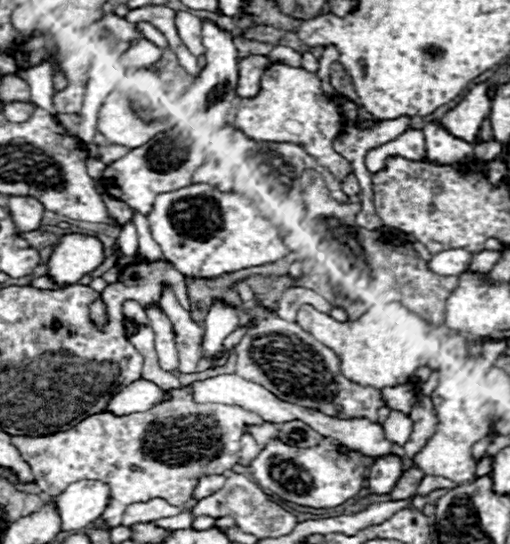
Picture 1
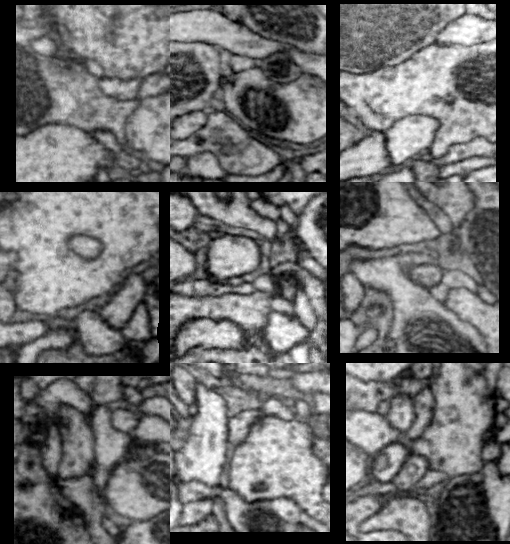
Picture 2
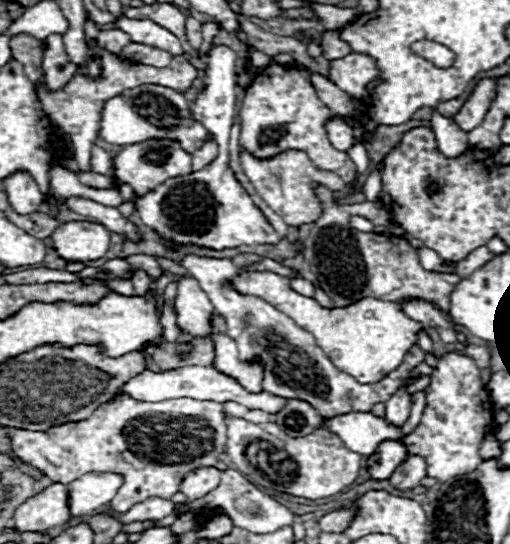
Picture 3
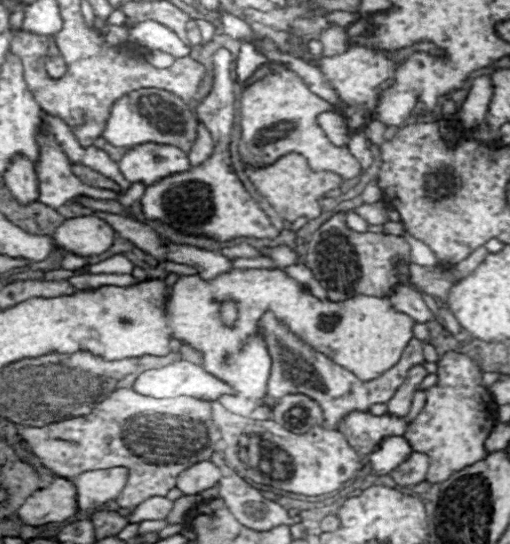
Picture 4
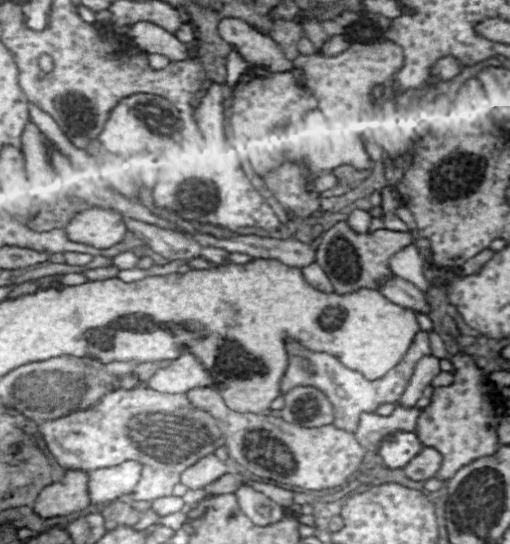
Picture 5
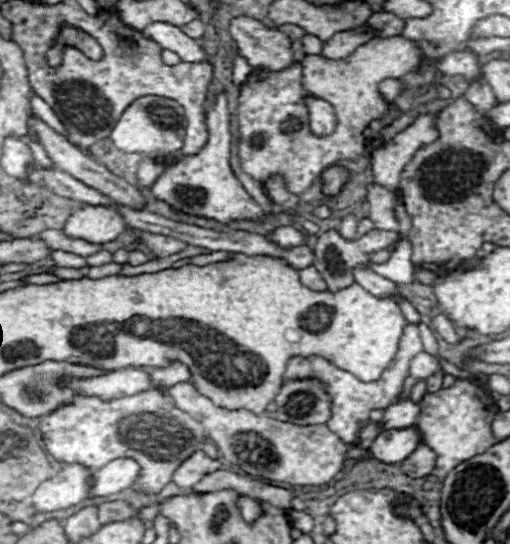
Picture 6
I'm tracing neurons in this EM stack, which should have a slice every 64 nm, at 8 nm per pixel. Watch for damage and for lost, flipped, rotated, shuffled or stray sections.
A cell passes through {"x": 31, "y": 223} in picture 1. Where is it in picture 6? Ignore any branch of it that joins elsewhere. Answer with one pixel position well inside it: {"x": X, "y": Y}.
{"x": 17, "y": 155}

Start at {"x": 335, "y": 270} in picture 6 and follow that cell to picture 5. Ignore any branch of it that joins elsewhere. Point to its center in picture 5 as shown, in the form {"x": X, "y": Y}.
{"x": 353, "y": 262}

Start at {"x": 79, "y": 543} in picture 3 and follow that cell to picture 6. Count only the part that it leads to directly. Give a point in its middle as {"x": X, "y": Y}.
{"x": 85, "y": 524}

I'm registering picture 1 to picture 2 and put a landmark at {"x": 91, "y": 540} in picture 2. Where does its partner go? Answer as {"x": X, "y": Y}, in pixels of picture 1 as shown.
{"x": 82, "y": 168}

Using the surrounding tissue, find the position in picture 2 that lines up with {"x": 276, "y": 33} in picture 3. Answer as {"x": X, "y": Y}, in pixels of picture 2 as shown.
{"x": 265, "y": 383}

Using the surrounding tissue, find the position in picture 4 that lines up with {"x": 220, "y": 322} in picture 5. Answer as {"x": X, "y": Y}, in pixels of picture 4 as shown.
{"x": 212, "y": 323}

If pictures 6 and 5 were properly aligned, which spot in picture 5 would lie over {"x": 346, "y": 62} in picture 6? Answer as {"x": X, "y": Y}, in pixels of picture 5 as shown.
{"x": 338, "y": 63}

